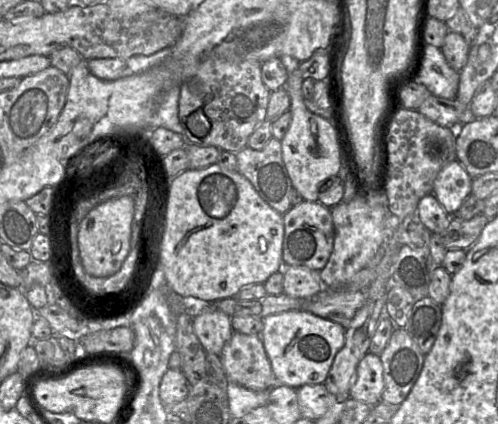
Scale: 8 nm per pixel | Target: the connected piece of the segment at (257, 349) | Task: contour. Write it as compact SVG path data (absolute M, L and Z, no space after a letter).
M233 332L220 360L228 382L254 391L270 390L277 384L260 335Z

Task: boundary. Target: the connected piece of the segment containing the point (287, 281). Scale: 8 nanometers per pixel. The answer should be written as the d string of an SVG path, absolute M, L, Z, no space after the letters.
M284 266L283 293L293 298L313 298L324 284L320 277L320 270L313 270L305 266Z

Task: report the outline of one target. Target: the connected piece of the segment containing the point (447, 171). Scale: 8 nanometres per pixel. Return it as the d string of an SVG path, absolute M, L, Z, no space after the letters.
M457 160L444 166L434 180L432 194L449 215L454 215L471 194L472 178Z

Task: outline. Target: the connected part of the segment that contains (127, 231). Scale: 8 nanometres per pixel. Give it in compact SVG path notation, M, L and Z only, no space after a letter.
M123 196L95 206L82 220L78 231L80 259L85 272L93 277L109 277L118 272L131 248L134 216L132 198Z

